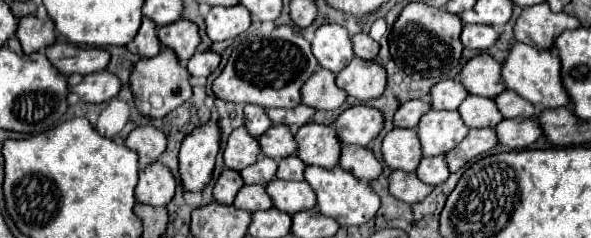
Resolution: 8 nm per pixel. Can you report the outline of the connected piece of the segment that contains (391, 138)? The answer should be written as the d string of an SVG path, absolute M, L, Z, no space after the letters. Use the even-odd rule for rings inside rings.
M395 127L393 131L385 135L381 151L383 151L385 165L391 169L401 169L401 171L415 171L423 159L415 129Z

